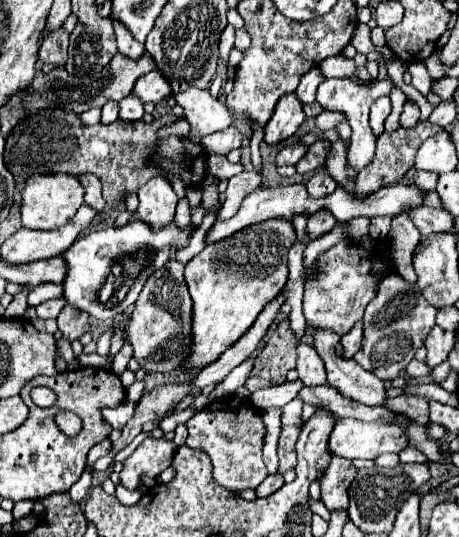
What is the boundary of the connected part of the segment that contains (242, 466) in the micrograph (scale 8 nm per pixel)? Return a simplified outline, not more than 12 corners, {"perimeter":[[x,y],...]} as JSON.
{"perimeter":[[250,400],[212,402],[190,418],[214,482],[256,488],[268,476],[264,424]]}

